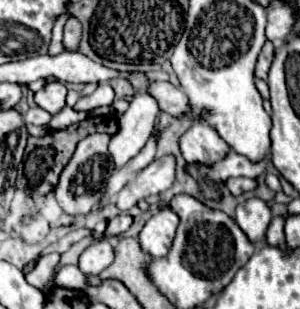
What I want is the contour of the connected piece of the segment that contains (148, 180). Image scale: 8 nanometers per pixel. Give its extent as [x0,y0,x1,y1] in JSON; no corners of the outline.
[116,155,174,211]

